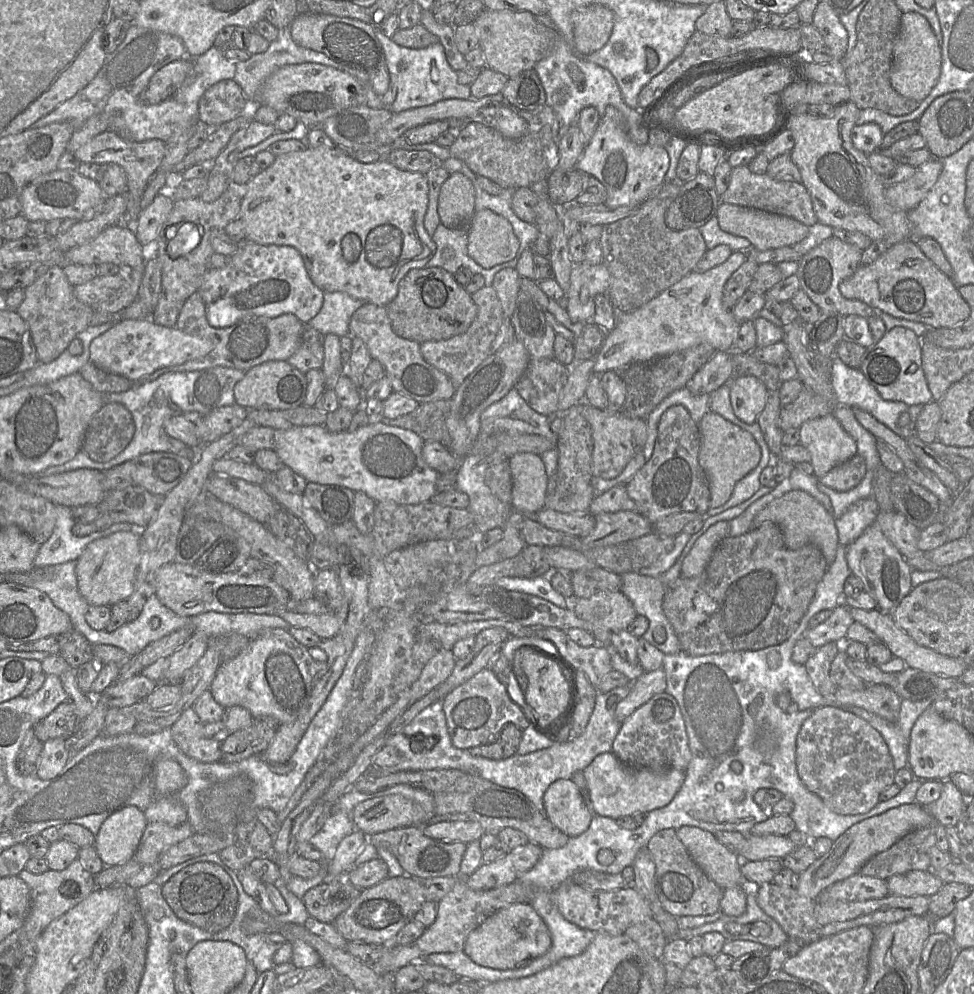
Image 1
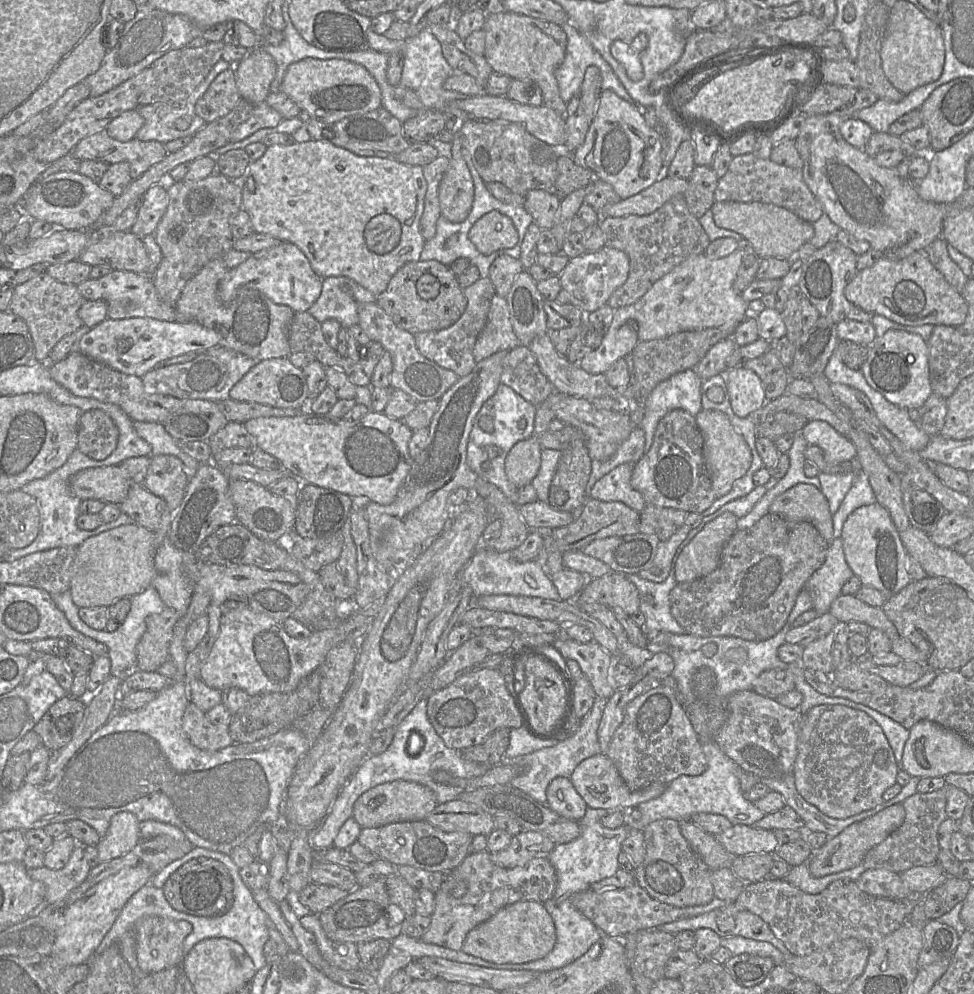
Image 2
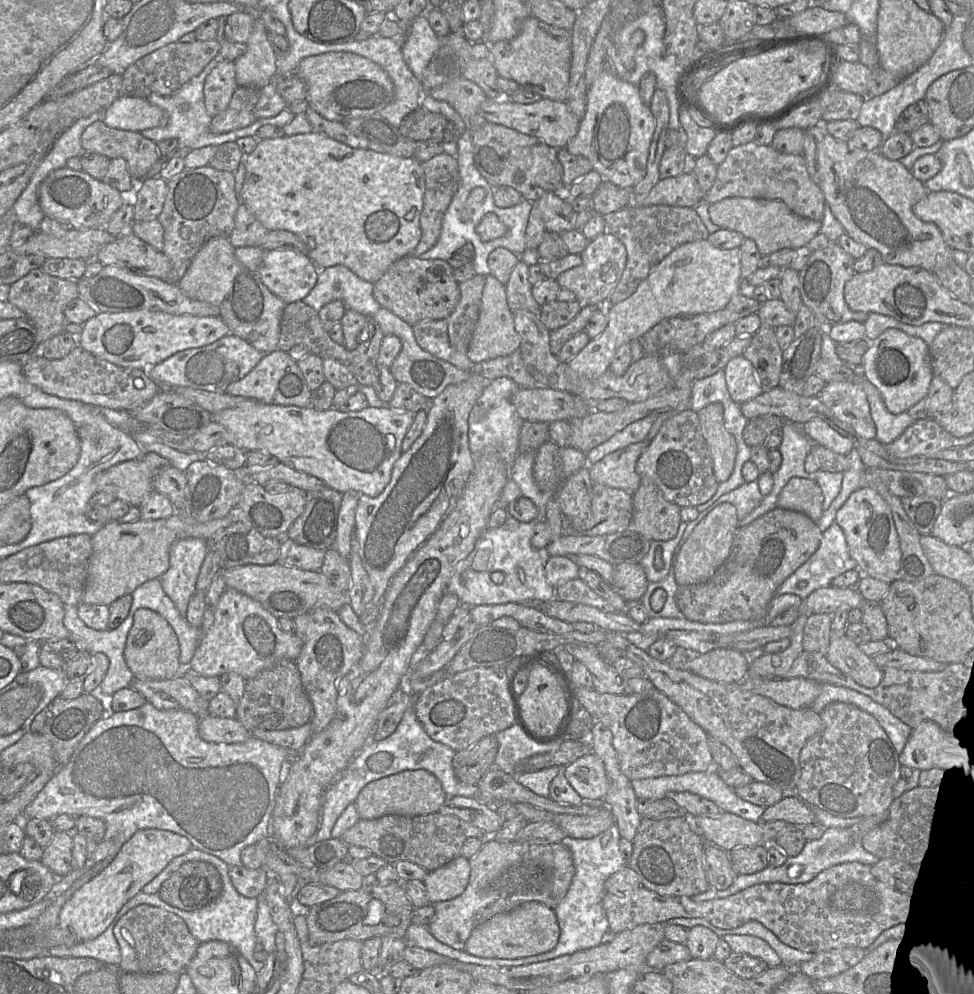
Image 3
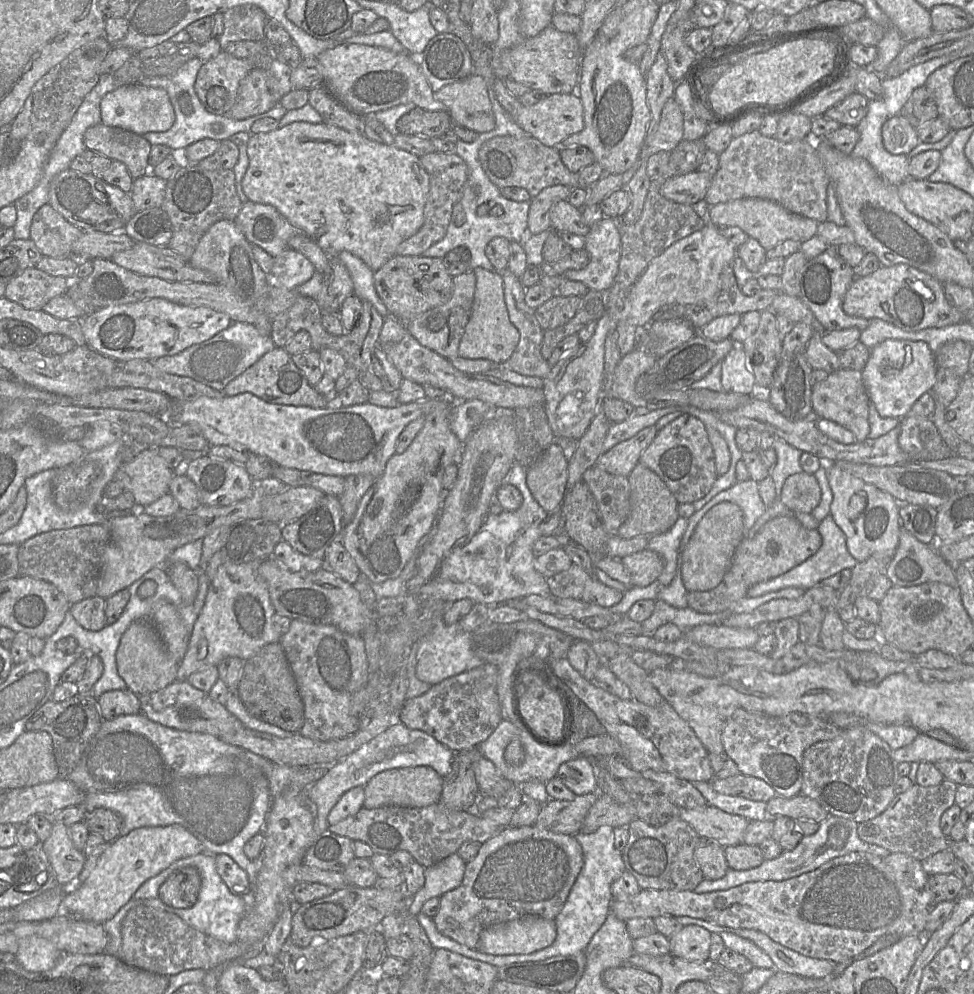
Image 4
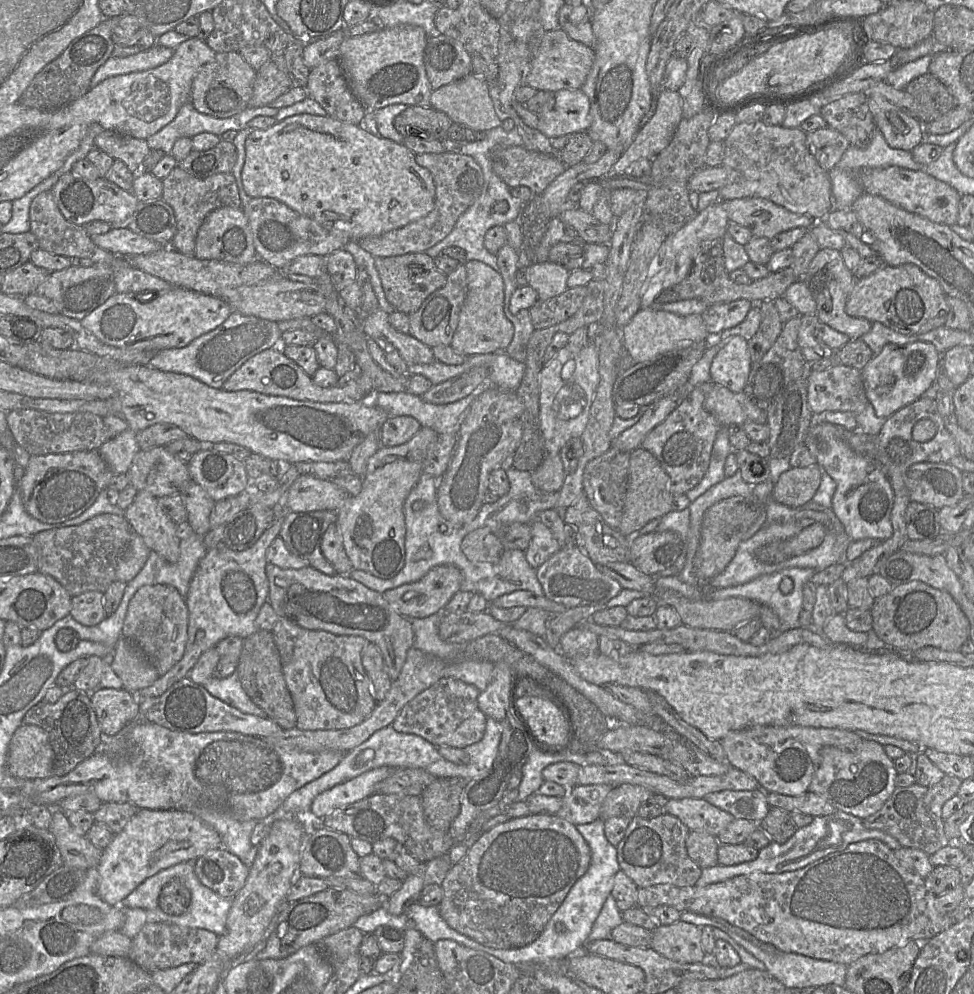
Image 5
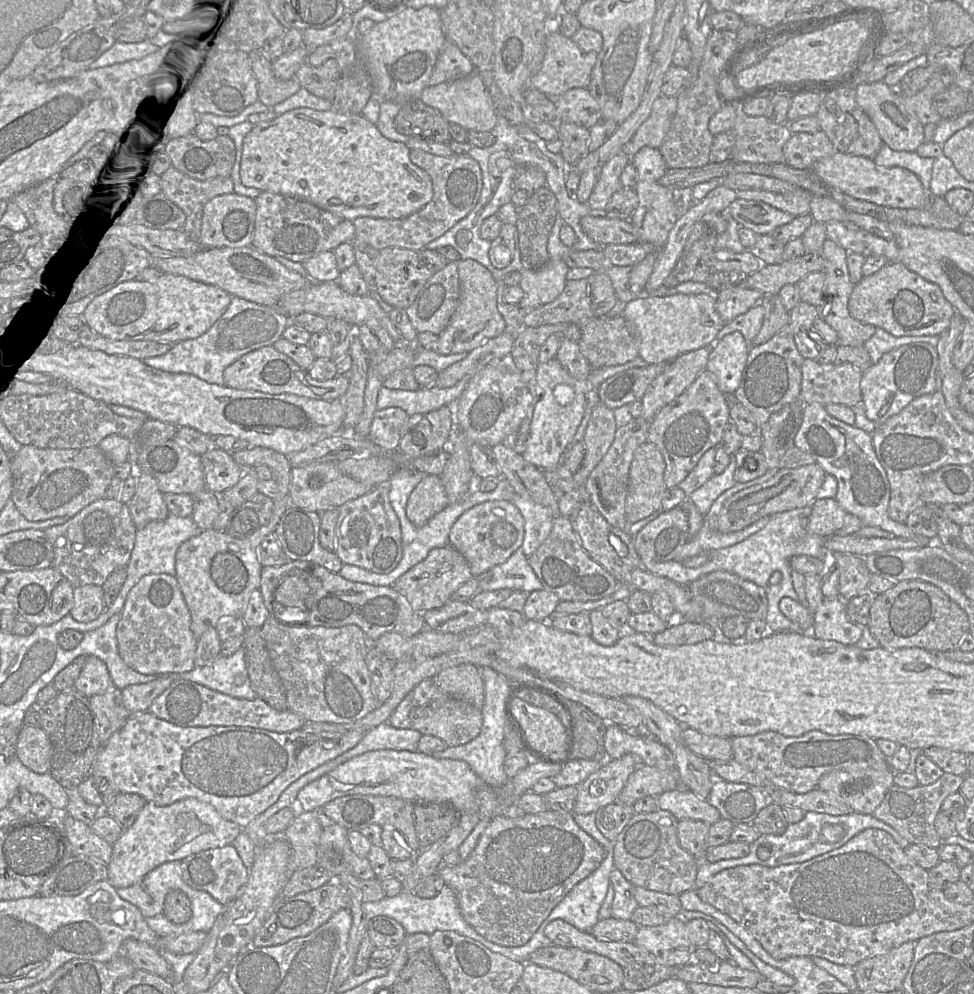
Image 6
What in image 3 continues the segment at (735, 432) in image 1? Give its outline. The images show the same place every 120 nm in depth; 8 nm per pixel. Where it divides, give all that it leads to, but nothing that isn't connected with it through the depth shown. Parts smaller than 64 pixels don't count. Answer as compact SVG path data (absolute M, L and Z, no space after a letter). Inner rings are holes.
M712 403L697 415L711 453L715 478L718 483L724 482L733 472L737 455L736 439L724 425L724 408L720 403Z

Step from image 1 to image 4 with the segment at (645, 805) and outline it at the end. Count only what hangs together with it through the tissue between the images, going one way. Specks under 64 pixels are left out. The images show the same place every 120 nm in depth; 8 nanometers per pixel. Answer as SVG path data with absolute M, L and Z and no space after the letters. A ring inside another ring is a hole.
M579 756L561 764L556 778L561 780L575 795L599 792L594 764L585 756Z

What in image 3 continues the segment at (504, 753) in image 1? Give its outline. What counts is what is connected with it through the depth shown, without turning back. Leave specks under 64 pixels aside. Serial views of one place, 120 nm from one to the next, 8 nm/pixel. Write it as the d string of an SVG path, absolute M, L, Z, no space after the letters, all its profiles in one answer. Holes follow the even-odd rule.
M489 735L466 750L455 753L452 761L458 781L467 785L478 785L480 779L494 766L498 751L495 735Z

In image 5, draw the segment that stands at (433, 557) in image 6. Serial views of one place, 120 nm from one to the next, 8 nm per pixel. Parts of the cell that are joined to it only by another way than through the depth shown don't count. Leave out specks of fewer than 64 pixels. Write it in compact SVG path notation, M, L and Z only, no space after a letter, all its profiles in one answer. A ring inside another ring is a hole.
M453 565L433 567L420 580L386 590L384 599L407 619L425 618L443 612L450 599L460 591L463 580Z

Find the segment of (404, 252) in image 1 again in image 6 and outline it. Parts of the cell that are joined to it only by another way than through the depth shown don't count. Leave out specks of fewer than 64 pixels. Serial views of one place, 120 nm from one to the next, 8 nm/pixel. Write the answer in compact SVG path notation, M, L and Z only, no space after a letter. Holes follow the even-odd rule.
M296 108L277 116L275 119L254 125L242 144L240 179L244 186L264 192L290 196L309 202L323 210L332 212L350 221L358 217L384 219L405 218L423 208L433 198L433 186L429 174L410 160L410 149L401 142L385 138L377 126L360 115L344 115L333 110L318 111L311 108Z

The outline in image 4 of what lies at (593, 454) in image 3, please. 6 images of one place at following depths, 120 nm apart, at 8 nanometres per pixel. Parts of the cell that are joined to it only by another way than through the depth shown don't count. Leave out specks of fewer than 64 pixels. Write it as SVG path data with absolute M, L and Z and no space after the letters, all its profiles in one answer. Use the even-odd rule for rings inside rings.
M667 406L636 415L636 410L624 421L611 423L603 443L603 453L616 444L628 440L646 427L656 425L663 416L677 411L682 406Z

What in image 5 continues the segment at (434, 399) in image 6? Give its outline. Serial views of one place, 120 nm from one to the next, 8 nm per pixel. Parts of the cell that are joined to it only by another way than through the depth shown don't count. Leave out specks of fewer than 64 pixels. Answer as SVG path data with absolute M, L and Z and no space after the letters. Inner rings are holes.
M409 392L375 393L374 403L390 416L412 416L422 427L429 427L438 434L452 432L459 418L475 398L473 393L449 404L431 404L421 396Z

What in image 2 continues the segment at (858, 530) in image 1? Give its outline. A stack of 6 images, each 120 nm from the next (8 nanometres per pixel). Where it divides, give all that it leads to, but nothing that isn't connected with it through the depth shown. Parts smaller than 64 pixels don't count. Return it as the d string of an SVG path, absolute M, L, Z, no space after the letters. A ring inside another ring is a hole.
M855 463L855 477L852 485L838 510L832 515L834 538L841 537L843 524L854 510L875 502L876 497L866 474Z

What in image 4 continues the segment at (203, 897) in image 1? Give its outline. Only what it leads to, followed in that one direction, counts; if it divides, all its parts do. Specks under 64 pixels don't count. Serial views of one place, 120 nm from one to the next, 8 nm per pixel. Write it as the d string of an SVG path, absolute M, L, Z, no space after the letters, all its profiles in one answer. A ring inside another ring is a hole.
M179 868L161 884L158 898L174 908L191 908L198 900L201 883L201 875L197 868Z

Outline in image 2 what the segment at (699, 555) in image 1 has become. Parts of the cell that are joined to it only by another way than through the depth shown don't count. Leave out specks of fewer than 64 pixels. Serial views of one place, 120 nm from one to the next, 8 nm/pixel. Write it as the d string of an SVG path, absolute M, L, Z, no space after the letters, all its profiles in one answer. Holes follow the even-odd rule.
M725 512L704 525L677 559L677 584L705 577L718 567L725 543L737 530L737 519L733 513Z

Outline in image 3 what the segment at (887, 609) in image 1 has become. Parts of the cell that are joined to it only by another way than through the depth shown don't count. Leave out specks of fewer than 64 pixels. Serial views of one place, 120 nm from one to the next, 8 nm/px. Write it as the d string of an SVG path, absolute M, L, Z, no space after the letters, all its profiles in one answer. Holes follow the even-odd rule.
M868 486L851 493L837 511L835 521L844 532L849 555L857 562L862 576L889 584L897 580L901 563L899 537L891 510L876 490Z

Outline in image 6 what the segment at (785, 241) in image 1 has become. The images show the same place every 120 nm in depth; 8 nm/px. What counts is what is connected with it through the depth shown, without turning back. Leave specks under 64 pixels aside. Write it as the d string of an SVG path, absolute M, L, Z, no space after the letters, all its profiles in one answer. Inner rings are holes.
M736 199L729 205L729 211L733 219L739 224L739 227L750 229L758 236L770 235L777 227L785 225L794 219L793 215L776 209L761 201Z

